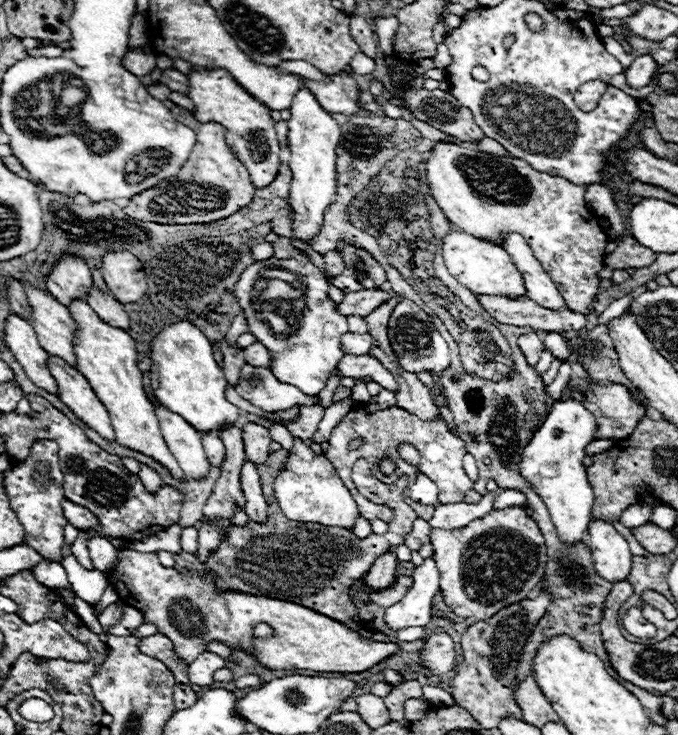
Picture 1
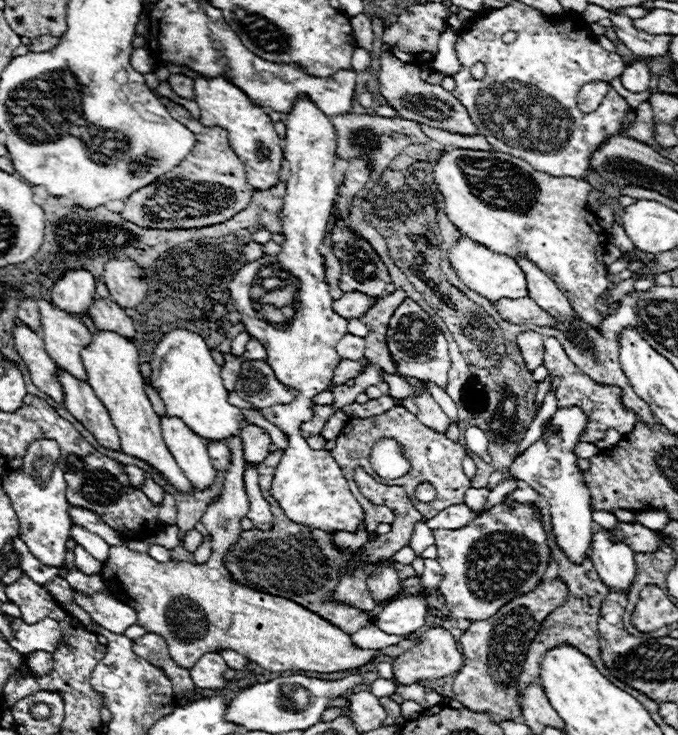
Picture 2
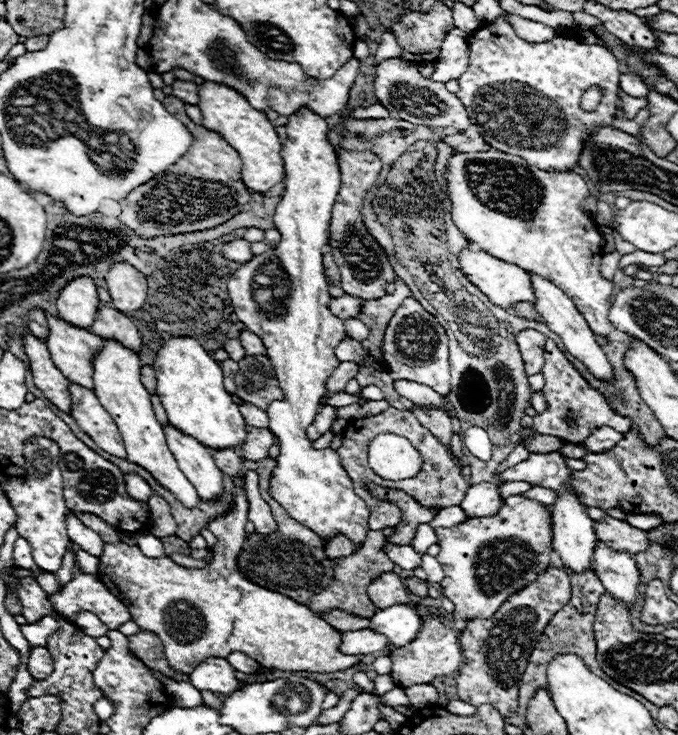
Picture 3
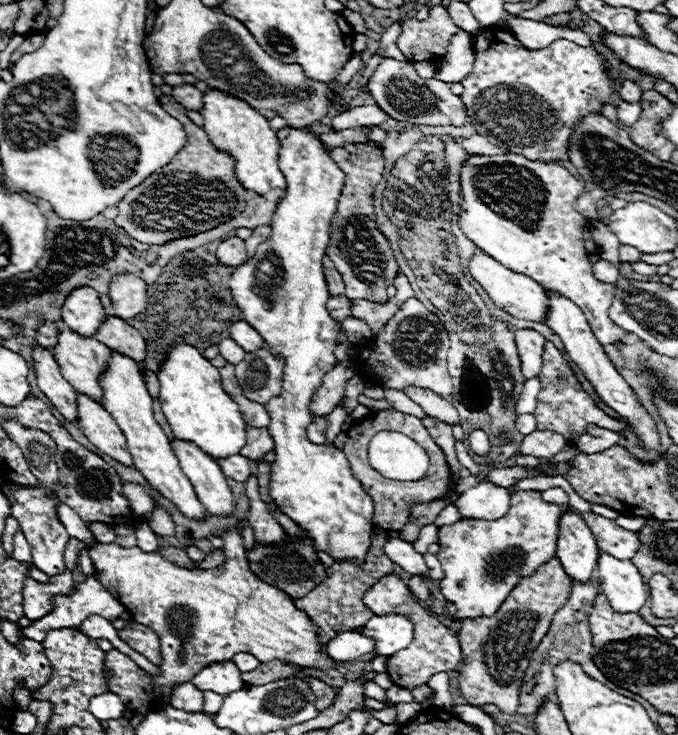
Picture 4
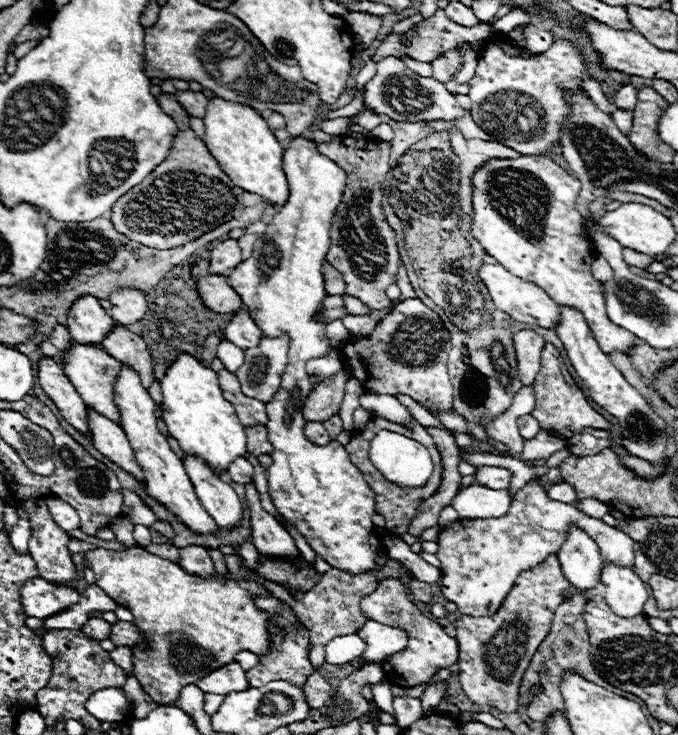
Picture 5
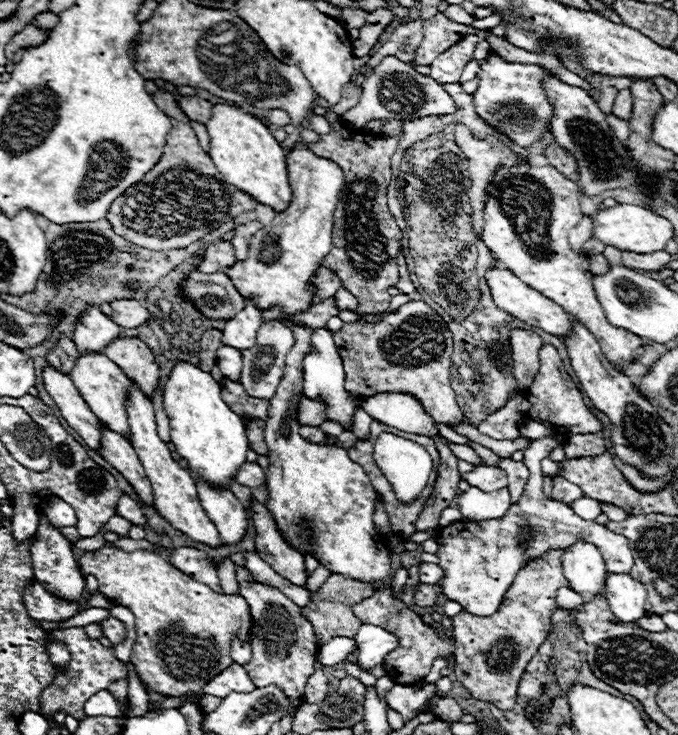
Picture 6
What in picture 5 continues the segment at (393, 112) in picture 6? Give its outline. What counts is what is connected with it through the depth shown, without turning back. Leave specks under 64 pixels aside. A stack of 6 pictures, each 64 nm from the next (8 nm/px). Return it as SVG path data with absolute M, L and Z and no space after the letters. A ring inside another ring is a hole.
M382 58L376 66L374 78L364 86L364 104L376 114L388 116L396 122L420 122L424 118L448 118L456 120L464 114L458 100L446 90L446 86L434 78L422 78L414 74L400 58Z

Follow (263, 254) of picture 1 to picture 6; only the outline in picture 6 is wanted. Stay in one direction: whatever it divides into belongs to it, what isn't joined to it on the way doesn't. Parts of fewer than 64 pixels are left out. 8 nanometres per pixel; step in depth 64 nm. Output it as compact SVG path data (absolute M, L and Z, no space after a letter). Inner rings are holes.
M216 242L210 244L204 252L204 258L198 266L198 272L204 274L212 274L212 272L224 272L228 266L232 266L236 262L234 258L234 250L230 242Z

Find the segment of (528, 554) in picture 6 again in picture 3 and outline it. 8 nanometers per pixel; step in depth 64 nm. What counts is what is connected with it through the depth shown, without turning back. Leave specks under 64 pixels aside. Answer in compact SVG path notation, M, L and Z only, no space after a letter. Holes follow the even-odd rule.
M534 434L534 438L524 440L528 452L536 452L536 454L546 454L546 452L556 452L562 448L562 438L552 436L552 434ZM516 494L504 500L504 506L496 518L468 518L468 522L462 522L460 526L436 530L436 536L440 546L440 554L436 558L446 574L446 578L440 582L440 588L442 594L454 602L452 616L456 620L492 618L510 594L522 590L528 582L536 580L540 570L548 568L548 556L552 554L552 514L538 500ZM616 518L594 520L594 532L606 546L610 546L616 552L638 554L648 546L648 538L644 530L636 530Z

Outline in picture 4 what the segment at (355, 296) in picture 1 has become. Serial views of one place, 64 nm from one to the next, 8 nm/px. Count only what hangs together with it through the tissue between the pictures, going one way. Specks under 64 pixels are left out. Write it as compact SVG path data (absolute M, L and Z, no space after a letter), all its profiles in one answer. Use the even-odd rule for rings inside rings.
M330 296L328 298L328 314L342 322L350 316L350 300L346 296Z

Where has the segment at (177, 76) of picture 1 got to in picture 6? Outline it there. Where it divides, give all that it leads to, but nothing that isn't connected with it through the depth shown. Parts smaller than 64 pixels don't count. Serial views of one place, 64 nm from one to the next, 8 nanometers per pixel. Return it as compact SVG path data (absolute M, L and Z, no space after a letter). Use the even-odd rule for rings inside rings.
M184 96L178 106L188 116L188 120L194 120L194 122L200 122L200 124L208 124L208 120L212 118L212 104L208 100L186 98Z

